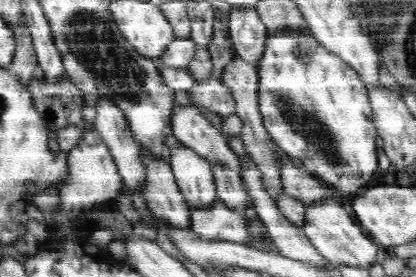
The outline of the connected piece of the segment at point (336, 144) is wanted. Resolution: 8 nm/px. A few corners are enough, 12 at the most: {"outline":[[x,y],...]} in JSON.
{"outline":[[308,30],[268,34],[259,110],[335,190],[378,167],[358,72]]}

